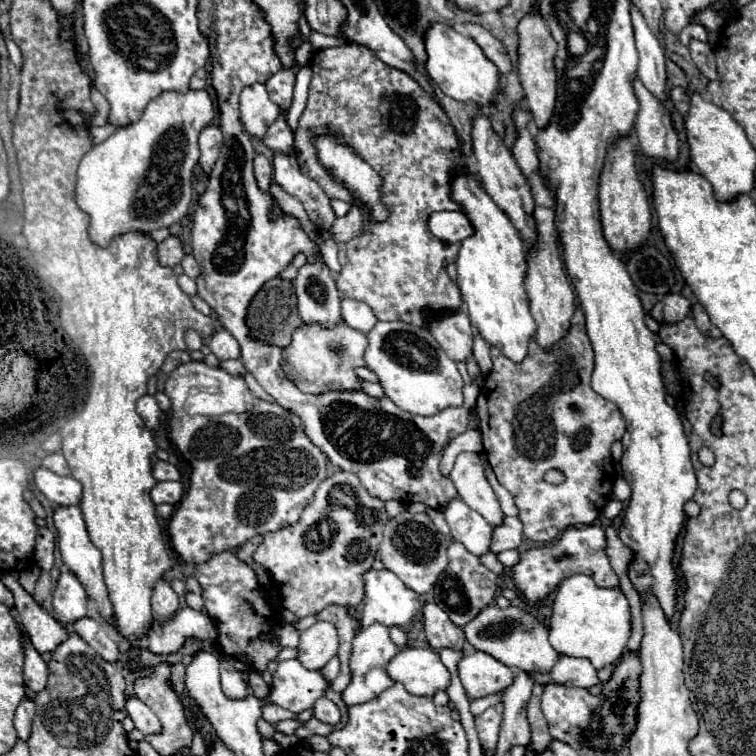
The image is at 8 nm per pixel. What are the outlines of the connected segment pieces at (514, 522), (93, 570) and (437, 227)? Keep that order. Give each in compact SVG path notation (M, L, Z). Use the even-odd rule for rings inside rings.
M505 516L503 522L499 526L493 528L493 534L491 534L491 552L493 554L499 554L503 550L511 550L511 548L517 548L523 540L523 524L519 518L513 518L513 516Z
M57 506L53 510L53 524L59 534L59 552L61 552L65 566L79 578L79 582L85 586L87 594L97 600L101 616L107 622L113 622L113 612L111 612L111 604L109 604L107 590L103 584L103 574L101 574L101 552L91 544L91 540L87 536L87 528L85 528L83 514L81 514L79 506Z
M461 210L455 212L433 212L429 216L429 230L433 236L445 242L461 242L473 234L471 222Z

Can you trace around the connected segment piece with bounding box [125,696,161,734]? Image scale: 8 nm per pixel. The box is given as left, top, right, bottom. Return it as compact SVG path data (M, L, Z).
M129 696L127 702L125 702L125 708L127 708L127 714L129 714L129 718L133 720L135 728L141 730L143 734L159 732L159 730L161 730L159 718L157 718L157 716L151 712L151 708L149 708L147 704L143 704L139 698Z

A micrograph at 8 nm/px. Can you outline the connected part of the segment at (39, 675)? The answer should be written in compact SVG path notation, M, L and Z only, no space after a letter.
M27 642L25 646L25 670L23 670L25 686L31 688L33 692L41 692L47 684L47 664L39 656L39 652Z

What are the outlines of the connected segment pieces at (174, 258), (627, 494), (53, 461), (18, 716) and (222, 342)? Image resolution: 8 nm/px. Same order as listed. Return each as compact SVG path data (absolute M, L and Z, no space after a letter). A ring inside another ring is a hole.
M169 236L165 242L161 242L157 246L157 260L159 260L161 266L173 268L173 266L177 266L181 262L181 258L183 258L183 248L181 248L179 238Z
M619 476L612 489L612 498L621 502L626 502L631 497L631 488L623 476Z
M57 452L57 454L47 454L41 464L43 464L45 468L49 468L51 472L59 474L59 476L67 476L67 474L69 474L67 460L65 460L65 456L63 456L61 452Z
M23 700L15 712L15 730L17 730L17 736L19 740L27 742L29 736L31 736L31 722L33 722L33 716L35 716L35 704L31 700Z
M217 330L209 340L209 348L217 356L217 360L229 360L241 356L237 340L227 330Z

